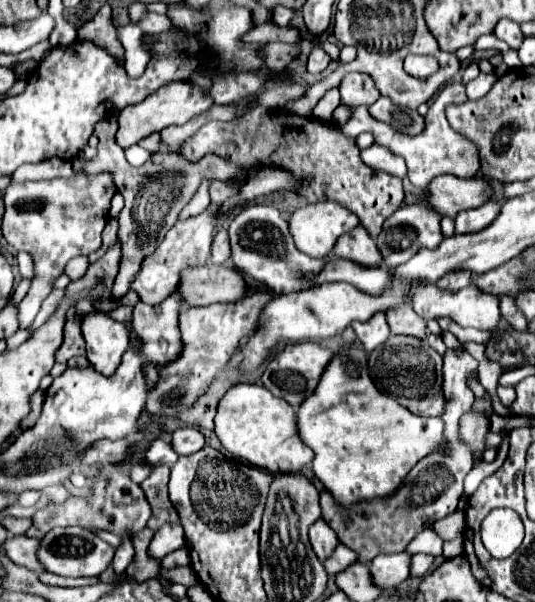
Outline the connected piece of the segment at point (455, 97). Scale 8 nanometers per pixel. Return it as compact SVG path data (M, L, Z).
M455 81L455 83L449 83L443 91L439 91L439 95L433 99L433 103L431 103L431 107L429 107L429 113L427 113L427 117L425 117L425 129L419 133L419 135L403 135L403 133L399 133L399 131L393 131L393 127L391 125L387 125L387 123L383 123L383 121L377 121L377 119L373 119L371 115L369 115L369 111L367 111L367 107L357 107L357 109L353 109L353 113L351 113L351 119L341 127L341 131L347 135L347 137L357 137L359 133L363 133L363 131L369 131L369 133L373 133L375 135L375 141L379 143L379 145L385 145L385 147L389 147L391 151L395 151L395 153L399 153L403 159L405 159L405 163L407 163L407 177L409 177L409 181L415 185L415 187L427 187L427 183L431 181L431 179L435 179L437 175L447 175L447 173L451 173L451 175L455 175L455 177L473 177L477 171L479 171L479 155L477 155L477 147L471 143L471 141L467 141L465 137L461 137L459 133L455 133L451 127L449 127L449 123L447 123L447 119L445 119L445 107L449 105L449 103L463 103L463 101L467 101L467 97L465 97L465 85L463 83L459 83L459 81Z

